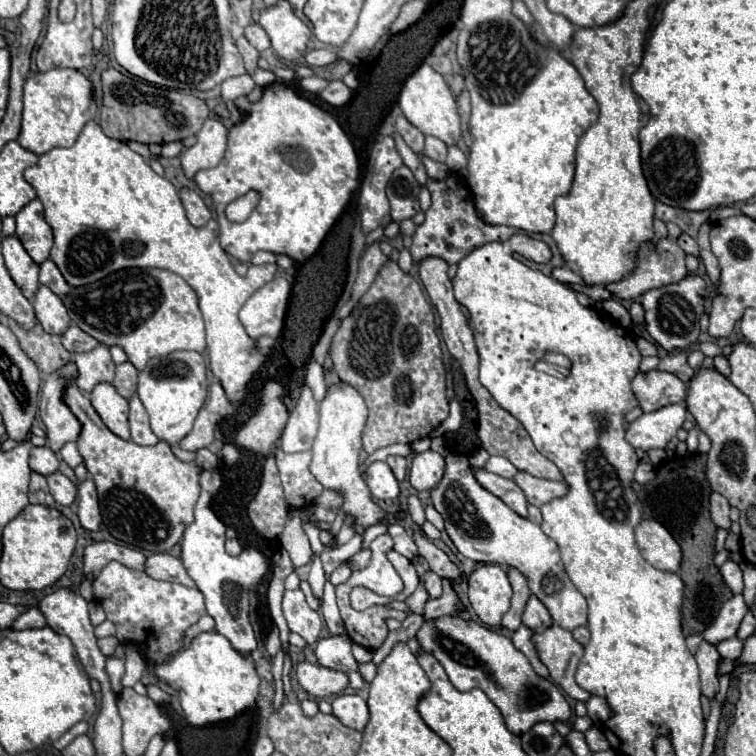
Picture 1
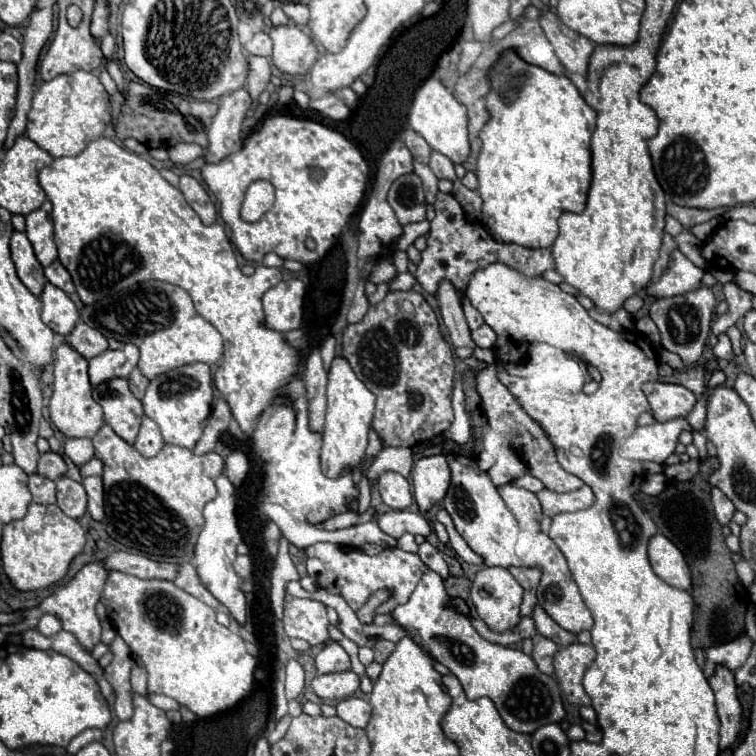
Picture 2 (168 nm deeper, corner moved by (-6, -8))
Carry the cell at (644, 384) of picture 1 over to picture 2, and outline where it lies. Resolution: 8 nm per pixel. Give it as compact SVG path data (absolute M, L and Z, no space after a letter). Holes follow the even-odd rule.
M661 381L645 383L643 393L647 395L647 401L651 405L651 415L657 421L687 417L697 401L695 395L683 385L661 383Z

